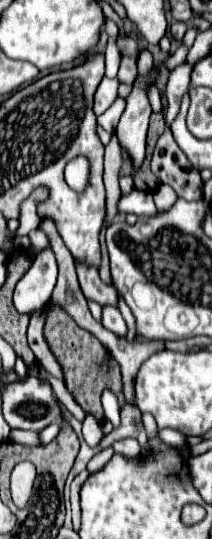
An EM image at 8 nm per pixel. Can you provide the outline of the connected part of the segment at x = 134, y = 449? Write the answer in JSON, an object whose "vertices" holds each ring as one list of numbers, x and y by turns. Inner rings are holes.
{"vertices":[[122,439,122,441,116,441,114,443,114,451,116,453,122,453,124,457,136,459,138,453,140,453,140,445,138,445,136,439]]}

